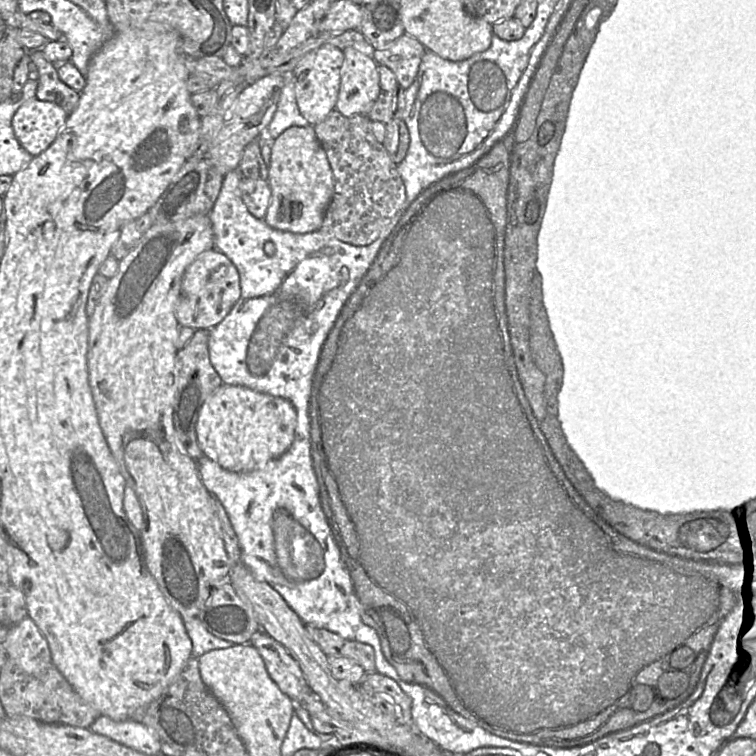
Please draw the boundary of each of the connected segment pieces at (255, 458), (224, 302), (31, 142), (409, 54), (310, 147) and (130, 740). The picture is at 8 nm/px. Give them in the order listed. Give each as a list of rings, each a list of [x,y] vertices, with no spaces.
[[[221,384],[205,400],[197,420],[196,435],[203,456],[222,468],[246,473],[264,468],[272,460],[283,455],[291,446],[297,424],[297,413],[288,400],[256,392],[238,385]]]
[[[215,248],[199,254],[183,275],[175,316],[180,326],[212,329],[231,311],[241,294],[239,273],[234,264]]]
[[[34,98],[18,108],[11,123],[20,145],[34,157],[55,140],[67,117],[59,105]]]
[[[404,34],[385,49],[373,50],[371,56],[395,74],[401,89],[407,89],[417,76],[425,50],[416,38]]]
[[[292,126],[271,141],[268,183],[271,200],[263,220],[272,228],[297,234],[320,230],[334,194],[334,177],[313,126]]]
[[[99,716],[89,729],[146,755],[156,755],[161,751],[161,742],[156,734],[133,719],[114,721],[106,716]]]

